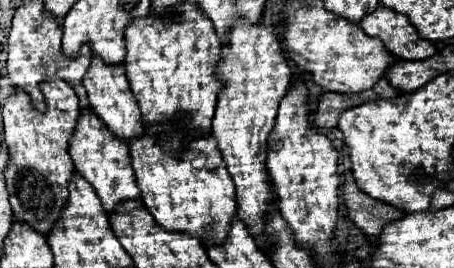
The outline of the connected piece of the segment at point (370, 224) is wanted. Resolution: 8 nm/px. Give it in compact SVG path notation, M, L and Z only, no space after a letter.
M345 173L345 185L343 185L343 197L345 197L345 205L349 211L349 217L355 221L357 227L361 227L367 235L375 235L379 237L381 229L403 217L403 213L383 201L377 201L373 197L369 197L367 193L363 193L353 175Z

